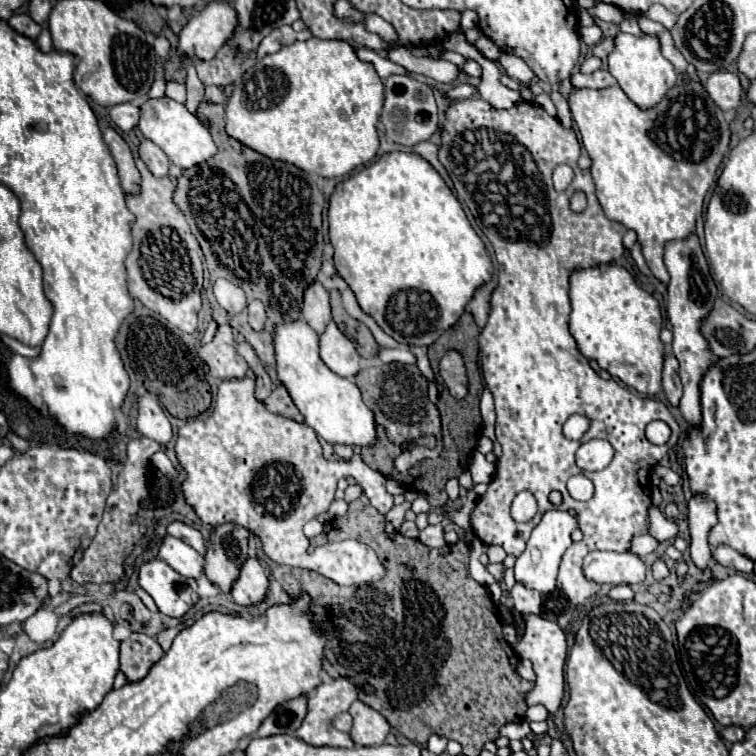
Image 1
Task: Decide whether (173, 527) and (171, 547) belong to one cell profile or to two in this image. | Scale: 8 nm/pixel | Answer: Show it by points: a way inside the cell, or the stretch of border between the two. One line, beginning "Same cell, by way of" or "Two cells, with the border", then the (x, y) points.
Two cells, with the border (168, 534), (183, 540), (194, 548), (196, 552), (204, 555)

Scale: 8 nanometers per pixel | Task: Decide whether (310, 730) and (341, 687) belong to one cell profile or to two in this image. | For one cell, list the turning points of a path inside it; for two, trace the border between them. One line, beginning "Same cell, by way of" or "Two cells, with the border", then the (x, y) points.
Same cell, by way of (312, 730), (319, 700)

